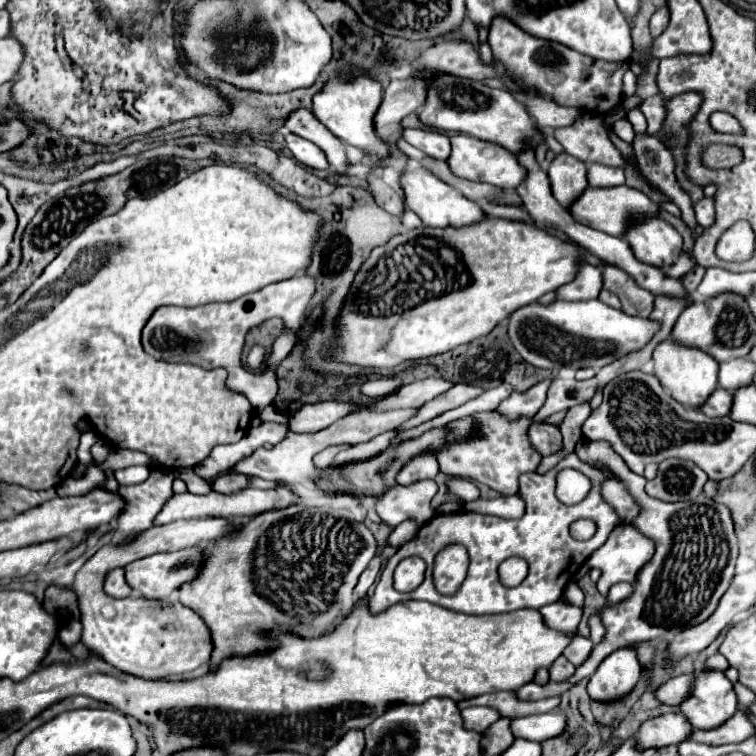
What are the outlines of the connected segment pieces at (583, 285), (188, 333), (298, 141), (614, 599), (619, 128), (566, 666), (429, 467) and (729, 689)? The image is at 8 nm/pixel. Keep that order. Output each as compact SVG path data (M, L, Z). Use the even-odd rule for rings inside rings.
M584 264L574 282L564 284L558 292L560 300L594 300L602 290L602 270Z
M296 276L290 280L282 280L262 288L258 292L246 294L232 302L212 302L194 308L180 306L160 306L154 316L146 322L142 332L144 352L166 362L192 362L204 368L226 368L228 370L228 390L244 394L256 412L262 411L271 404L278 392L278 384L274 368L286 358L294 346L294 334L302 324L304 312L308 308L308 300L312 300L316 292L316 282L312 276ZM268 318L282 318L286 324L286 332L276 338L272 356L266 362L264 372L244 370L240 364L240 354L244 346L244 336L252 326L262 324Z
M288 132L286 134L286 146L290 148L290 152L294 154L294 158L300 164L304 164L308 168L314 168L314 170L326 170L326 168L330 168L324 152L316 144L312 144L310 140L304 140L304 138Z
M620 582L620 584L614 584L614 586L610 588L610 592L608 592L606 598L608 598L610 604L620 604L620 602L624 602L626 598L630 598L632 592L634 592L634 586L632 586L632 584Z
M618 120L618 122L612 124L612 128L614 128L614 132L622 140L626 140L626 142L632 142L634 140L634 128L632 128L632 124L628 120Z
M560 656L550 668L550 680L564 682L564 680L568 680L568 676L572 676L572 672L576 672L576 668L572 668L572 664L564 656Z
M422 454L420 458L412 458L402 470L400 474L396 476L398 484L402 486L408 486L412 482L418 482L418 480L426 480L426 478L434 478L438 474L438 462L432 454Z
M698 672L690 696L680 704L680 710L698 730L718 728L738 710L734 684L724 672Z

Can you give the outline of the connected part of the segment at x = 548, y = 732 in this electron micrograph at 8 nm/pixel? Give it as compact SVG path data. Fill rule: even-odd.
M548 712L512 720L512 734L514 738L544 742L546 738L558 736L564 730L564 726L566 726L566 716L562 712Z

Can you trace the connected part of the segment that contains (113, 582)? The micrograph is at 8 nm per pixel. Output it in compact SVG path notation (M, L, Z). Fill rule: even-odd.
M122 568L112 570L112 572L106 576L104 590L106 590L110 596L114 596L114 598L126 598L126 596L132 594L132 588L128 586L128 582L126 582L126 578L124 578Z

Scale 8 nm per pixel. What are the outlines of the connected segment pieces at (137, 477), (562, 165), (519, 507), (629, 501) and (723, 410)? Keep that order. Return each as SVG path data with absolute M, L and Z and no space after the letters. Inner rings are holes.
M136 466L136 468L124 468L124 470L116 470L114 478L120 484L140 484L148 478L148 472L144 466Z
M558 154L550 168L548 168L548 178L552 184L552 192L556 200L568 208L588 186L586 180L586 164L582 160L576 160L574 156L568 154Z
M514 494L514 496L498 496L494 500L478 498L474 502L464 504L464 510L516 520L516 518L522 518L522 514L524 514L524 500L520 498L520 494Z
M606 480L604 486L602 486L602 494L608 500L608 504L612 504L616 508L616 512L618 512L622 522L630 524L640 514L640 506L636 504L636 500L628 492L628 488L624 488L622 482Z
M716 388L716 392L712 392L712 396L704 404L700 404L700 408L694 410L700 410L706 416L726 416L730 414L730 408L732 408L732 394L724 388Z

